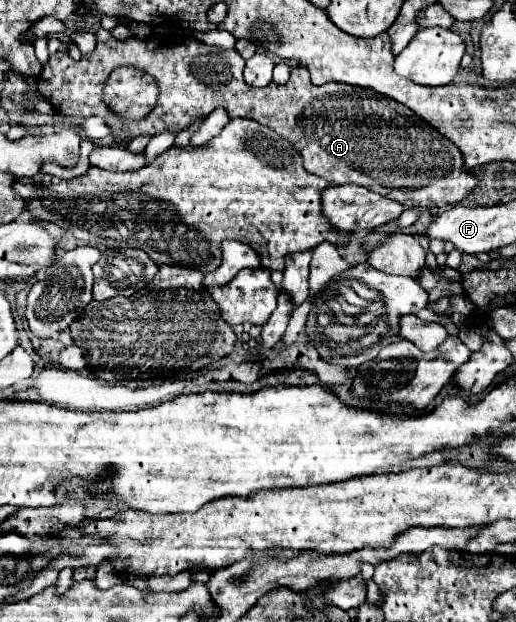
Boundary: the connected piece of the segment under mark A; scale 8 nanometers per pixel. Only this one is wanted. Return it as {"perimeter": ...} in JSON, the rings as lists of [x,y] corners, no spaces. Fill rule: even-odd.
{"perimeter":[[[100,29],[100,37],[96,41],[96,49],[88,55],[82,55],[80,61],[74,61],[66,51],[56,51],[46,61],[40,77],[38,77],[38,89],[40,93],[52,103],[54,111],[66,117],[102,117],[108,127],[116,129],[112,131],[112,137],[116,143],[124,145],[132,141],[138,135],[158,135],[164,131],[180,133],[188,129],[196,119],[208,117],[214,109],[222,107],[230,119],[242,117],[242,119],[256,119],[260,125],[266,125],[274,129],[280,137],[290,141],[294,149],[304,159],[304,169],[312,175],[320,175],[332,185],[346,185],[356,183],[362,187],[368,187],[374,193],[380,193],[384,197],[392,197],[400,201],[404,207],[444,207],[452,203],[460,203],[468,197],[470,191],[476,189],[476,177],[466,171],[464,159],[460,149],[448,141],[444,135],[440,135],[432,125],[426,127],[426,121],[420,119],[414,111],[404,107],[402,103],[388,99],[376,91],[354,87],[346,83],[326,83],[322,87],[314,87],[310,83],[310,75],[304,67],[294,67],[290,81],[286,85],[268,85],[264,89],[252,89],[242,79],[242,65],[244,59],[236,49],[224,51],[218,47],[208,47],[202,41],[196,39],[182,39],[174,41],[172,37],[178,35],[152,35],[148,41],[136,41],[136,37],[128,37],[124,41],[112,37],[110,31]],[[118,65],[132,65],[138,69],[144,69],[146,73],[156,77],[158,89],[160,89],[160,101],[156,109],[144,119],[144,121],[120,121],[104,103],[102,103],[102,87],[108,77],[108,71],[116,69]]]}

